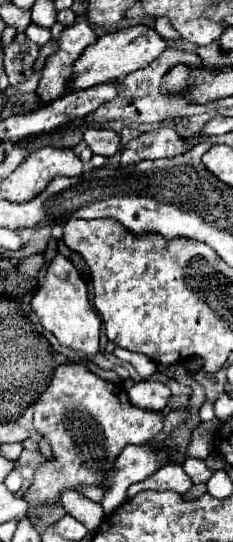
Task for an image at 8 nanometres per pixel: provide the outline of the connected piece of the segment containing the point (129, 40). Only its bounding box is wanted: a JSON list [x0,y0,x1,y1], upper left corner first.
[66,25,166,93]

